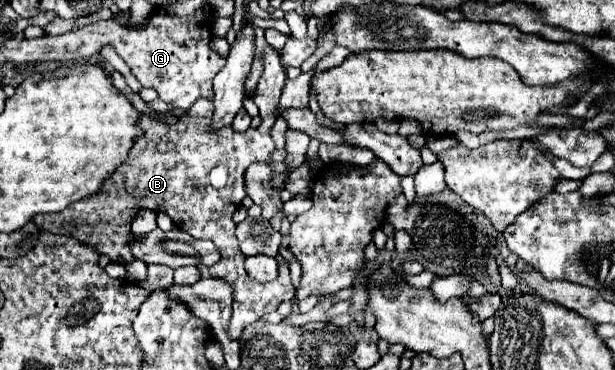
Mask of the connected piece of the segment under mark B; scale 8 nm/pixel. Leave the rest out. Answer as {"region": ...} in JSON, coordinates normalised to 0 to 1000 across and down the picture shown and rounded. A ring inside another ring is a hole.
{"region":[[[420,73],[416,154],[426,154],[429,165],[429,197],[413,265],[426,322],[420,349],[384,359],[377,338],[367,338],[354,354],[345,354],[341,327],[348,311],[348,284],[341,268],[319,273],[312,295],[306,295],[306,305],[280,343],[231,311],[234,370],[221,381],[211,424],[179,473],[179,484],[172,484],[166,516],[159,527],[140,532],[137,543],[117,549],[111,565],[104,565],[104,576],[78,581],[65,597],[68,608],[62,608],[65,619],[120,641],[137,662],[153,662],[159,684],[176,689],[185,711],[208,711],[215,700],[208,651],[218,586],[231,565],[276,581],[289,619],[309,630],[319,646],[341,646],[351,668],[358,668],[358,711],[320,724],[328,754],[358,749],[364,759],[377,759],[377,776],[384,781],[384,814],[377,824],[377,862],[371,889],[377,916],[390,916],[397,878],[407,878],[423,857],[449,841],[459,814],[475,814],[478,803],[470,711],[465,705],[452,719],[452,749],[442,762],[420,765],[407,754],[397,727],[400,695],[390,678],[380,635],[384,603],[377,597],[377,581],[390,559],[390,543],[400,532],[397,457],[403,457],[403,446],[413,435],[433,435],[442,446],[442,457],[462,457],[462,441],[446,441],[436,430],[436,419],[446,408],[446,381],[439,370],[439,349],[449,332],[446,284],[454,276],[467,200],[455,176],[452,143],[433,116],[429,84]]]}

